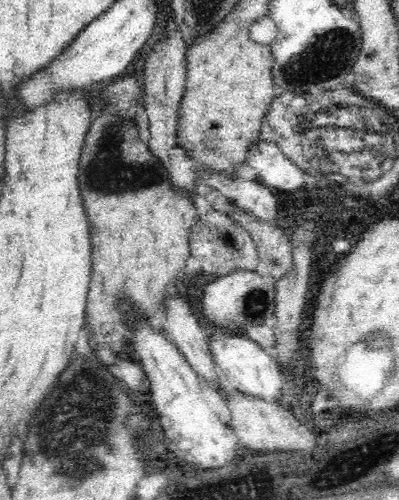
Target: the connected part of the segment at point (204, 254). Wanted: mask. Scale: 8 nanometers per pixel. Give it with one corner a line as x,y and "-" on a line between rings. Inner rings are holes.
209,208
198,216
197,222
194,222
191,227
188,245
190,255
195,256
201,262
201,271
215,274
217,277
238,268
255,269
261,265
249,231
246,231
239,221
231,218
230,213
227,214
219,208

